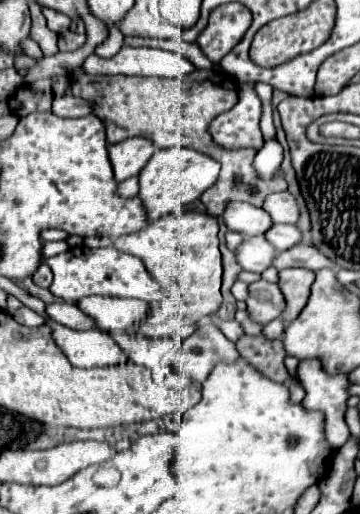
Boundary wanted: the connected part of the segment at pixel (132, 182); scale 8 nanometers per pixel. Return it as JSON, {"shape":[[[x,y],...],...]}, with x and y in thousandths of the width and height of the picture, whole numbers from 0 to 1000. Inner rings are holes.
{"shape":[[[383,342],[364,344],[328,360],[325,375],[336,383],[369,383],[386,374]]]}

